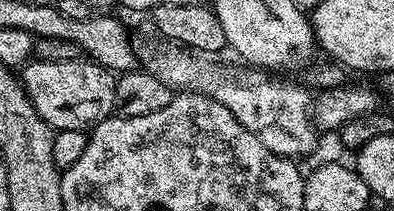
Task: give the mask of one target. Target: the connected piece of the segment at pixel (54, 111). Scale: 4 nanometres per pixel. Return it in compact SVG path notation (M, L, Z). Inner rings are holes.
M82 59L67 63L30 60L20 70L21 86L31 99L35 111L53 130L88 130L114 112L116 103L116 80L110 70L95 61Z

